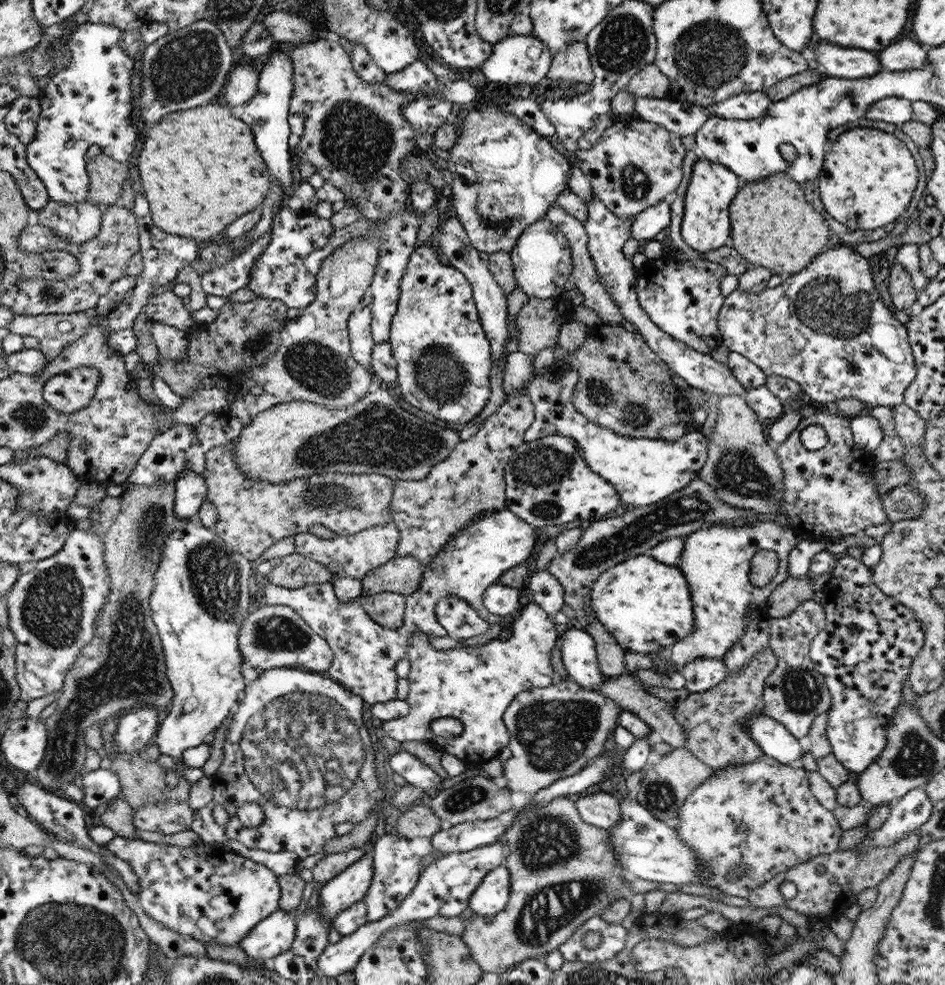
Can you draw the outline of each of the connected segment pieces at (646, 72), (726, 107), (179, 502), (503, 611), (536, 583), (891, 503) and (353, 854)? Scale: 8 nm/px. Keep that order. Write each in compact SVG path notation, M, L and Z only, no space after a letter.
M652 62L634 74L626 89L636 99L638 97L664 99L670 90L670 79Z
M764 91L740 93L725 101L707 106L714 118L750 120L762 118L773 100Z
M184 470L178 476L175 486L177 519L198 518L198 510L206 500L208 492L202 474Z
M498 583L491 584L483 594L483 604L491 614L501 617L516 615L522 612L520 594L522 590Z
M547 570L534 571L526 581L530 600L544 609L552 617L564 605L564 587Z
M907 484L890 488L881 498L889 520L894 524L907 519L917 518L926 500L912 486Z
M350 848L345 852L326 855L314 869L314 880L323 885L365 856L365 848Z

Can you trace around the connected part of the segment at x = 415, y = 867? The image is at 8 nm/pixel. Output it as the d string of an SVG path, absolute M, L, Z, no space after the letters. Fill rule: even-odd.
M392 834L375 837L372 843L372 859L375 867L372 884L363 900L366 903L368 922L382 920L390 914L416 886L420 878L419 856L410 848L408 838Z

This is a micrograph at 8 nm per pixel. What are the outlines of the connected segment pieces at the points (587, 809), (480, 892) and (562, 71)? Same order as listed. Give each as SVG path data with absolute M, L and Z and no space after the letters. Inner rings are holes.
M606 793L584 795L575 803L584 822L604 830L620 821L619 800Z
M504 865L486 874L470 894L468 907L478 916L492 917L498 914L510 898L510 874Z
M574 42L553 56L547 76L552 80L570 82L570 84L594 82L590 53L585 42Z

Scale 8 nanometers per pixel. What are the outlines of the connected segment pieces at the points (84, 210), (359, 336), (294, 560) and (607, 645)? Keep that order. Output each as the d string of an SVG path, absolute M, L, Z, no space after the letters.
M48 200L38 212L38 224L44 225L62 241L82 245L92 241L101 233L102 213L95 203L66 204Z
M359 305L353 311L349 321L350 342L353 342L353 356L362 366L370 366L374 348L374 337L371 329L371 309Z
M295 552L285 556L266 577L278 586L299 589L307 584L329 582L332 576L328 567Z
M594 612L588 614L590 624L585 630L592 635L596 643L597 659L602 674L608 677L617 677L618 675L628 675L626 670L624 655L626 651L618 644L618 641L610 635L603 624L597 618L594 618Z

